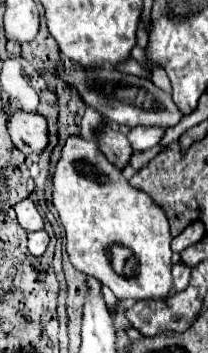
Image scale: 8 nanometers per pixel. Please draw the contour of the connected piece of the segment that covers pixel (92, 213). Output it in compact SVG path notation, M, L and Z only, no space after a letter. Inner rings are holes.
M78 135L68 137L50 179L52 205L66 231L66 253L70 263L84 275L108 285L120 301L166 299L172 287L172 235L162 207L140 189L134 189L124 179L122 171L106 161L94 139L86 141ZM112 245L124 245L132 251L120 273L110 261Z

